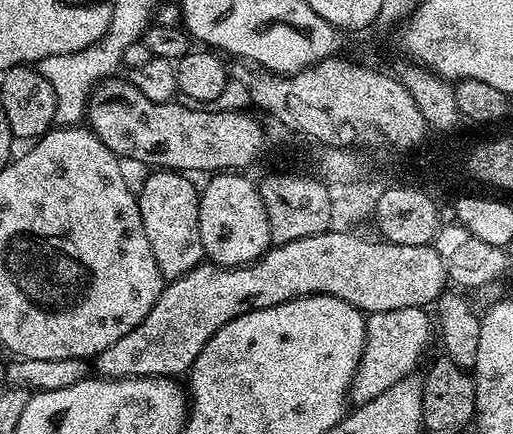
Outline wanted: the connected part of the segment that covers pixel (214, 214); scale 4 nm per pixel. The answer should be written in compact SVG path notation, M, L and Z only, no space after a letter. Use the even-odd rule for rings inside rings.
M225 170L213 175L209 179L212 181L200 192L198 222L204 254L211 263L224 268L253 264L272 244L270 222L260 189L244 176L247 175L236 170Z

